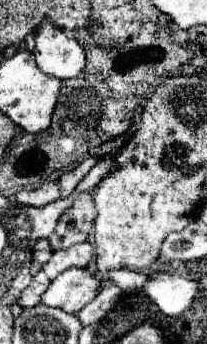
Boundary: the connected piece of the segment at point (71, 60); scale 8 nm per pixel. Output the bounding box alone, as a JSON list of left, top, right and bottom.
[32,18,86,80]

